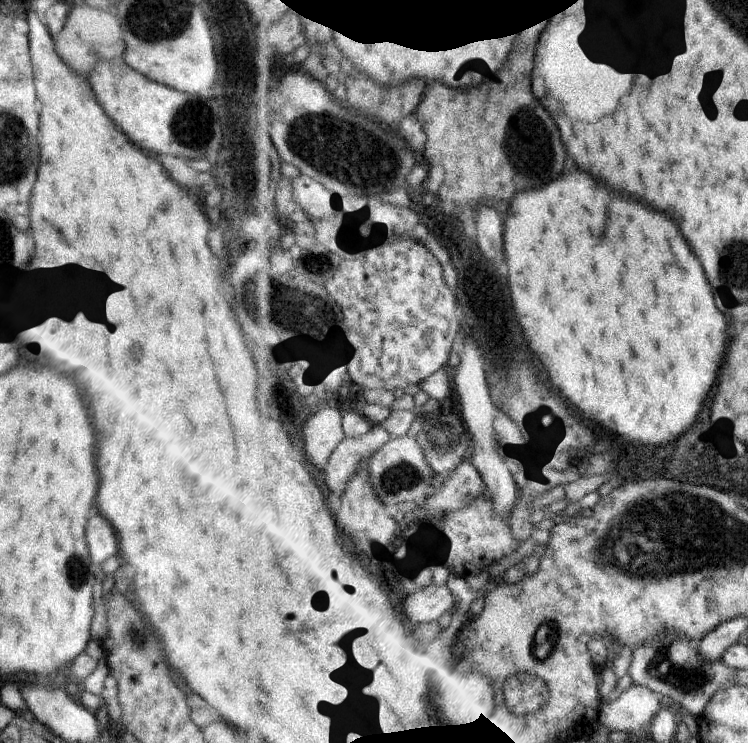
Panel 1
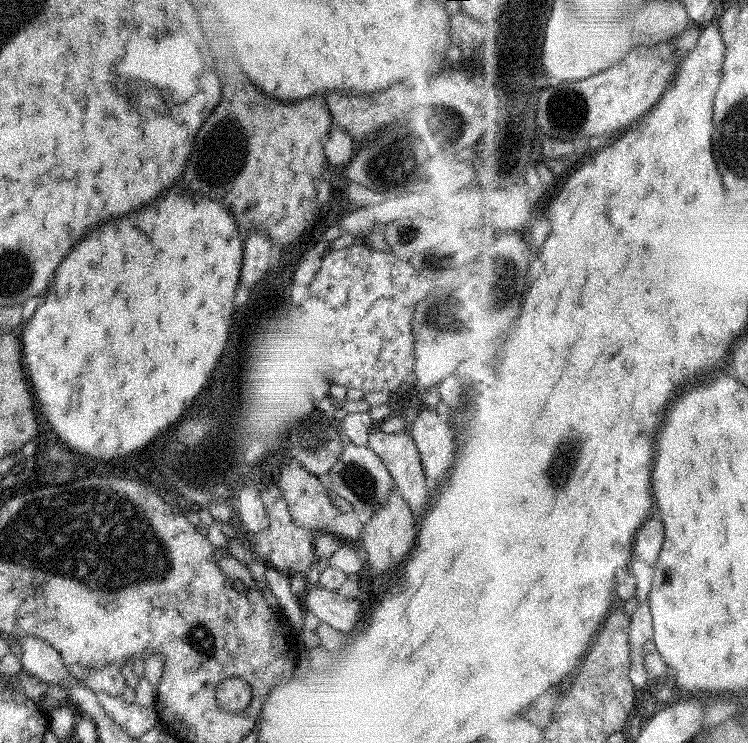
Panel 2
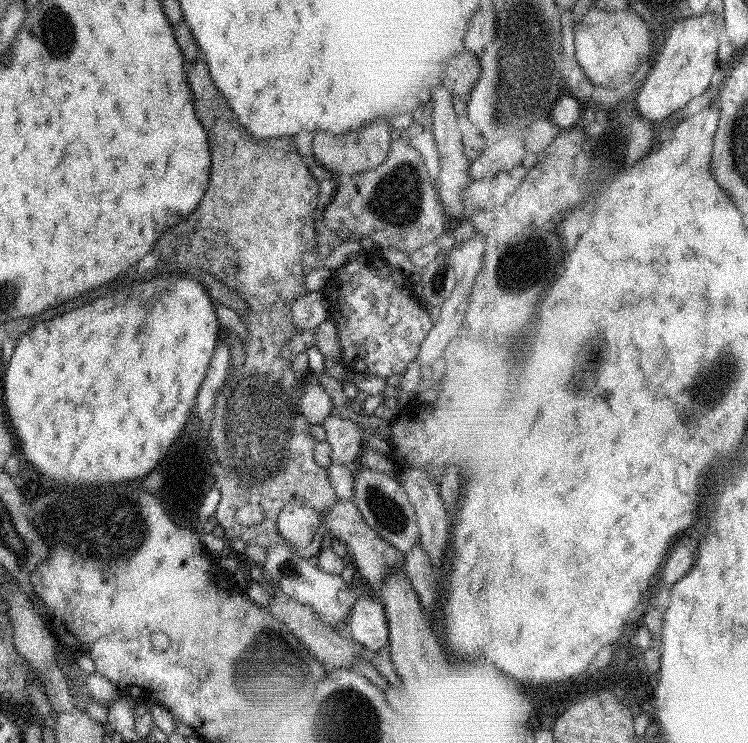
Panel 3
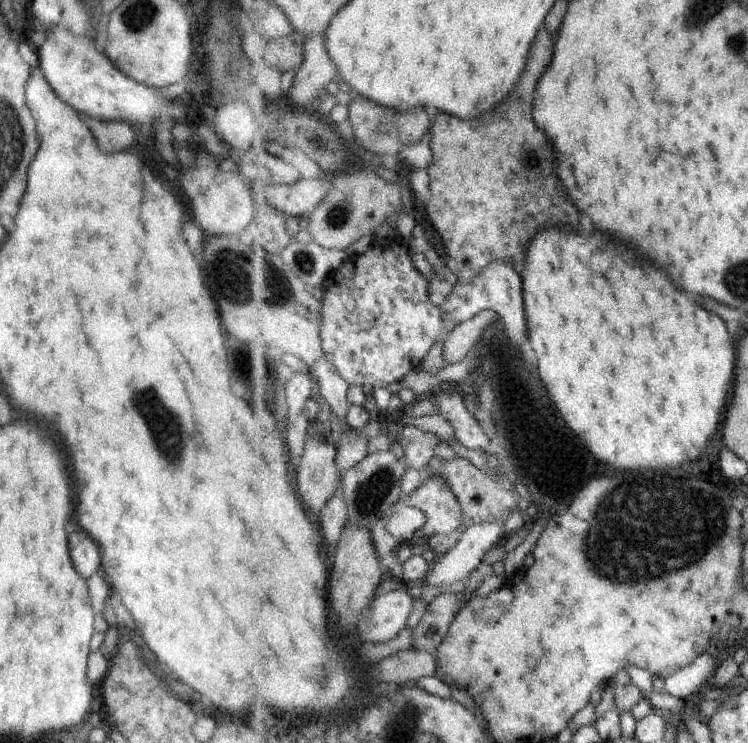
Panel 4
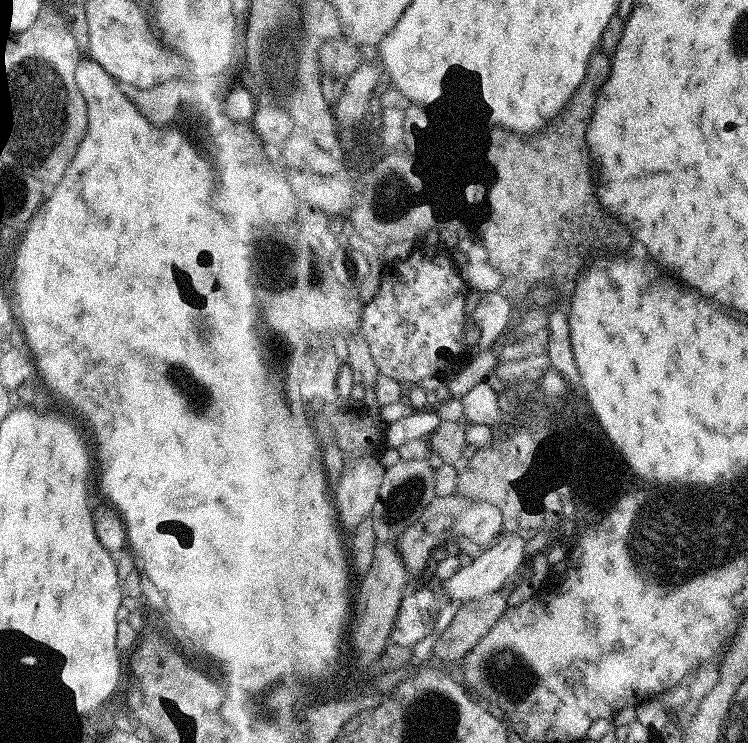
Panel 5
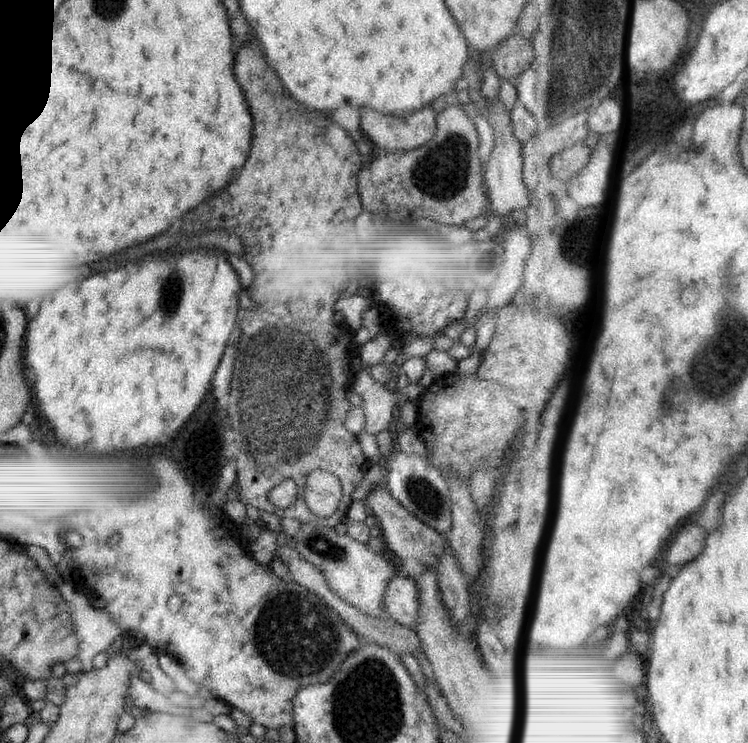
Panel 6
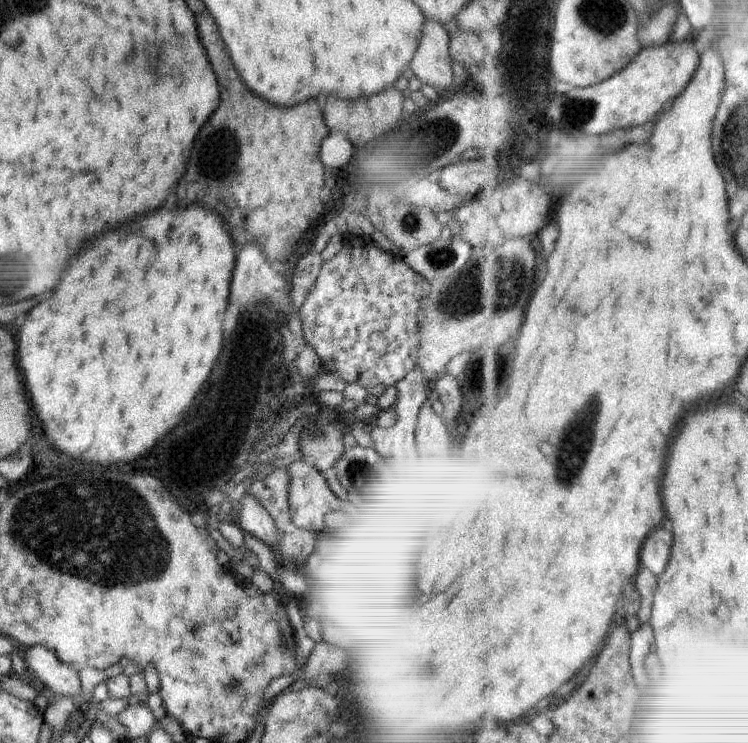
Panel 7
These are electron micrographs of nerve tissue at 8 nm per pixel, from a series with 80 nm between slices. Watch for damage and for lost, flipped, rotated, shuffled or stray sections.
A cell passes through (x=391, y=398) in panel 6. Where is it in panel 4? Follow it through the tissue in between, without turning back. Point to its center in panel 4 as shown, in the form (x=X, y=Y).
(x=418, y=445)

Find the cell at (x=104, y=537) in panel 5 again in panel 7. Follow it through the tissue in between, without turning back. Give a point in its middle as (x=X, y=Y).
(x=658, y=552)

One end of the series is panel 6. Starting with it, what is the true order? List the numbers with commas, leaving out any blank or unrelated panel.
6, 3, 5, 4, 7, 2, 1

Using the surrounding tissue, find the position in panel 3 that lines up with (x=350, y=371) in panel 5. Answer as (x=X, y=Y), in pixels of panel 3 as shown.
(x=438, y=374)

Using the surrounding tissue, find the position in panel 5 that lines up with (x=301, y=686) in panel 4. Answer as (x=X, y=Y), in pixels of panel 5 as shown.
(x=330, y=682)

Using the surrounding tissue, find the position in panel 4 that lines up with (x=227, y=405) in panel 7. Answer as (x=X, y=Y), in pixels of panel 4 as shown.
(x=520, y=405)

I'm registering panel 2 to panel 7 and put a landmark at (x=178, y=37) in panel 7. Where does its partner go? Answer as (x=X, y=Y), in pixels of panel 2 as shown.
(x=179, y=43)

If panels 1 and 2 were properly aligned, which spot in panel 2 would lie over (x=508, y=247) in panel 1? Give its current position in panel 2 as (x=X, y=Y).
(x=245, y=249)

